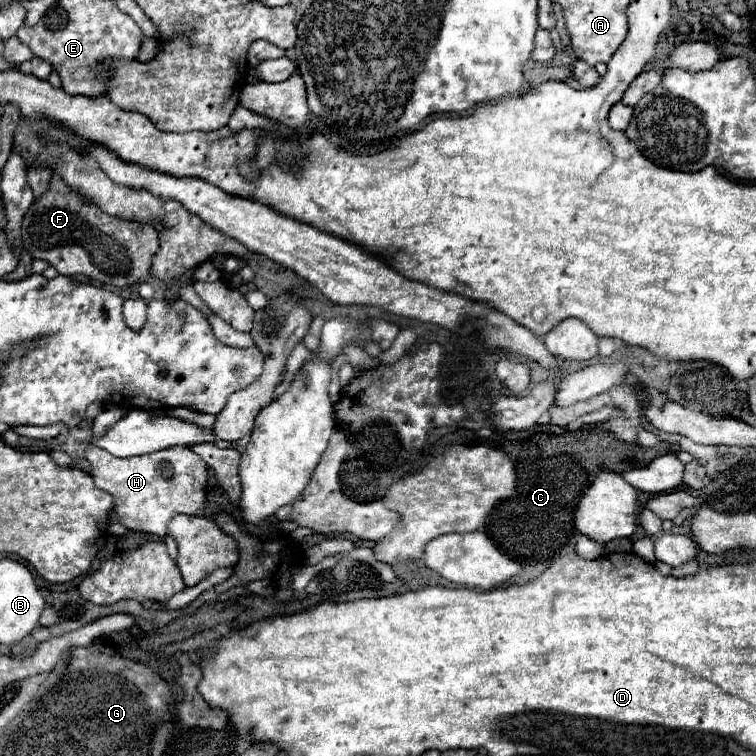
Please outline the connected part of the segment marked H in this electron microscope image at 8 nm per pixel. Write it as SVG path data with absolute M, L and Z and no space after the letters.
M101 447L85 449L85 459L91 463L91 477L95 485L113 495L113 509L119 521L133 529L165 537L167 523L175 515L197 515L205 507L207 465L205 461L183 447L171 447L141 457L119 459Z

